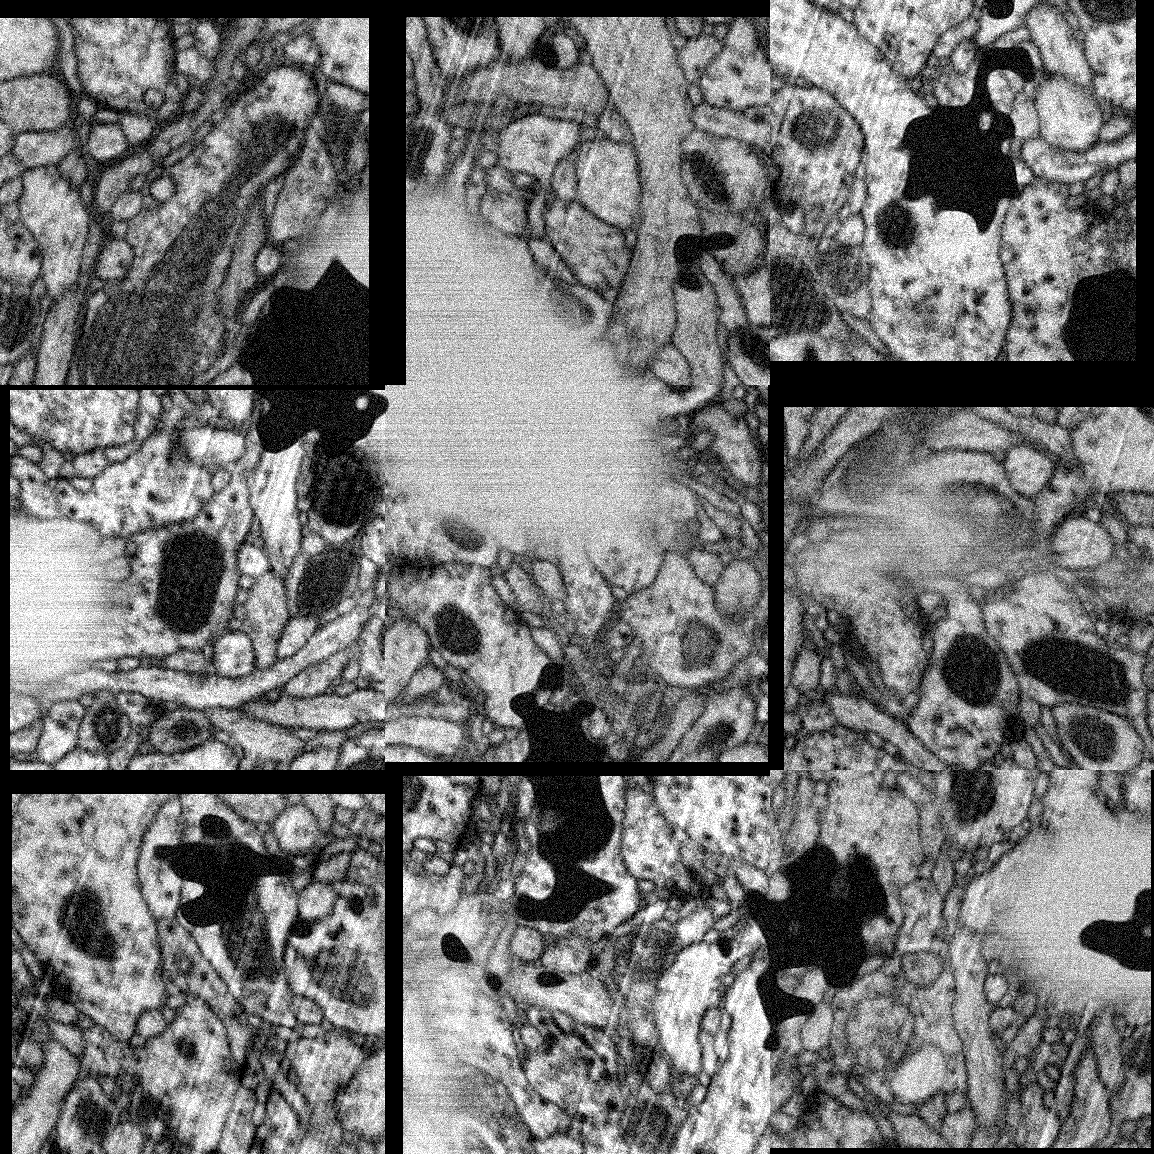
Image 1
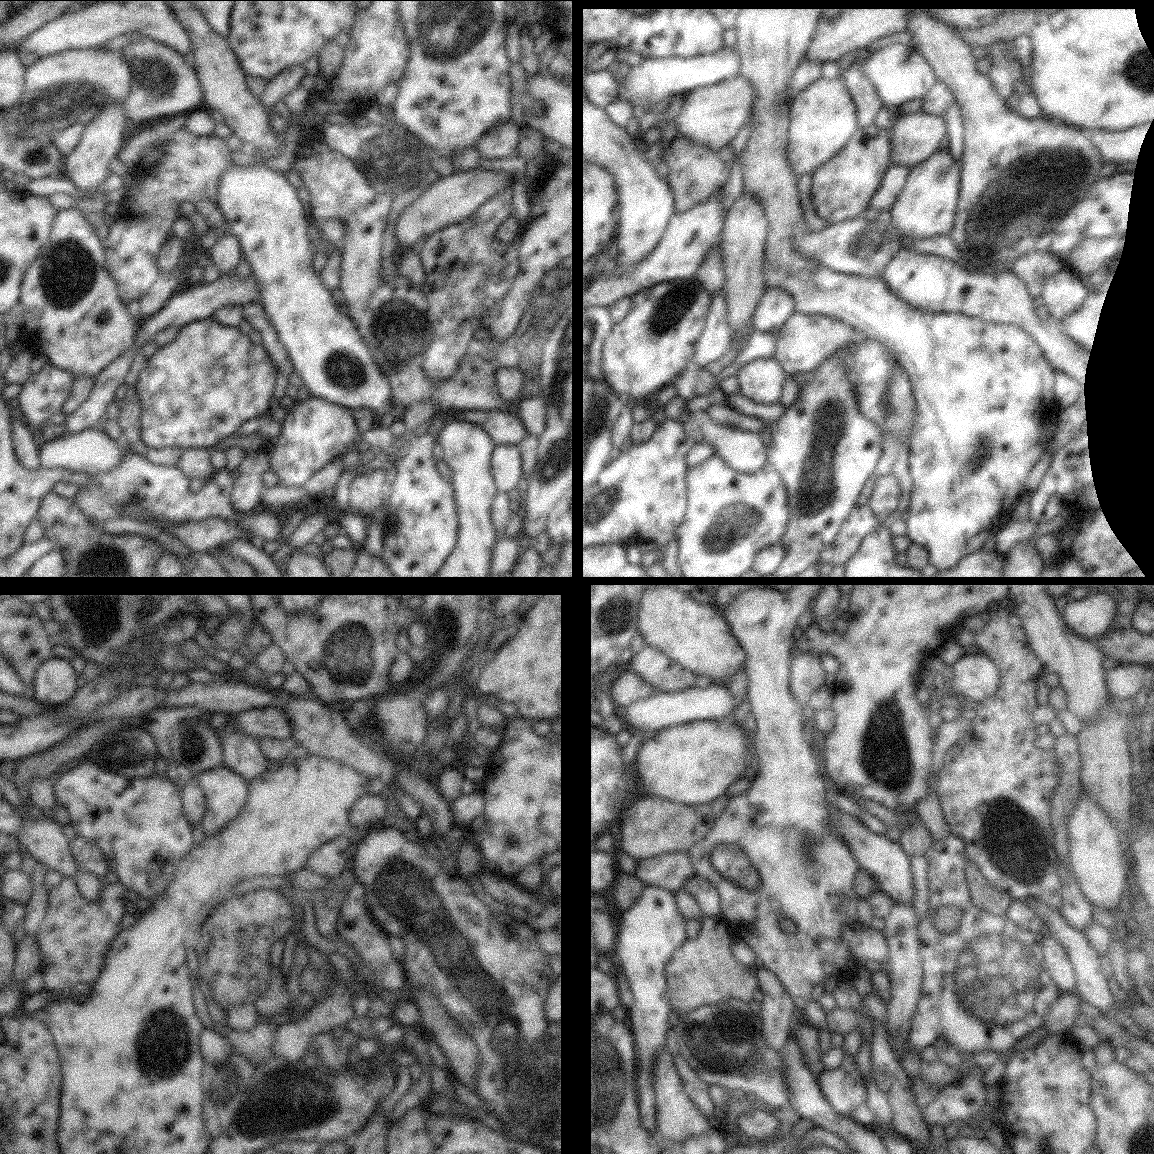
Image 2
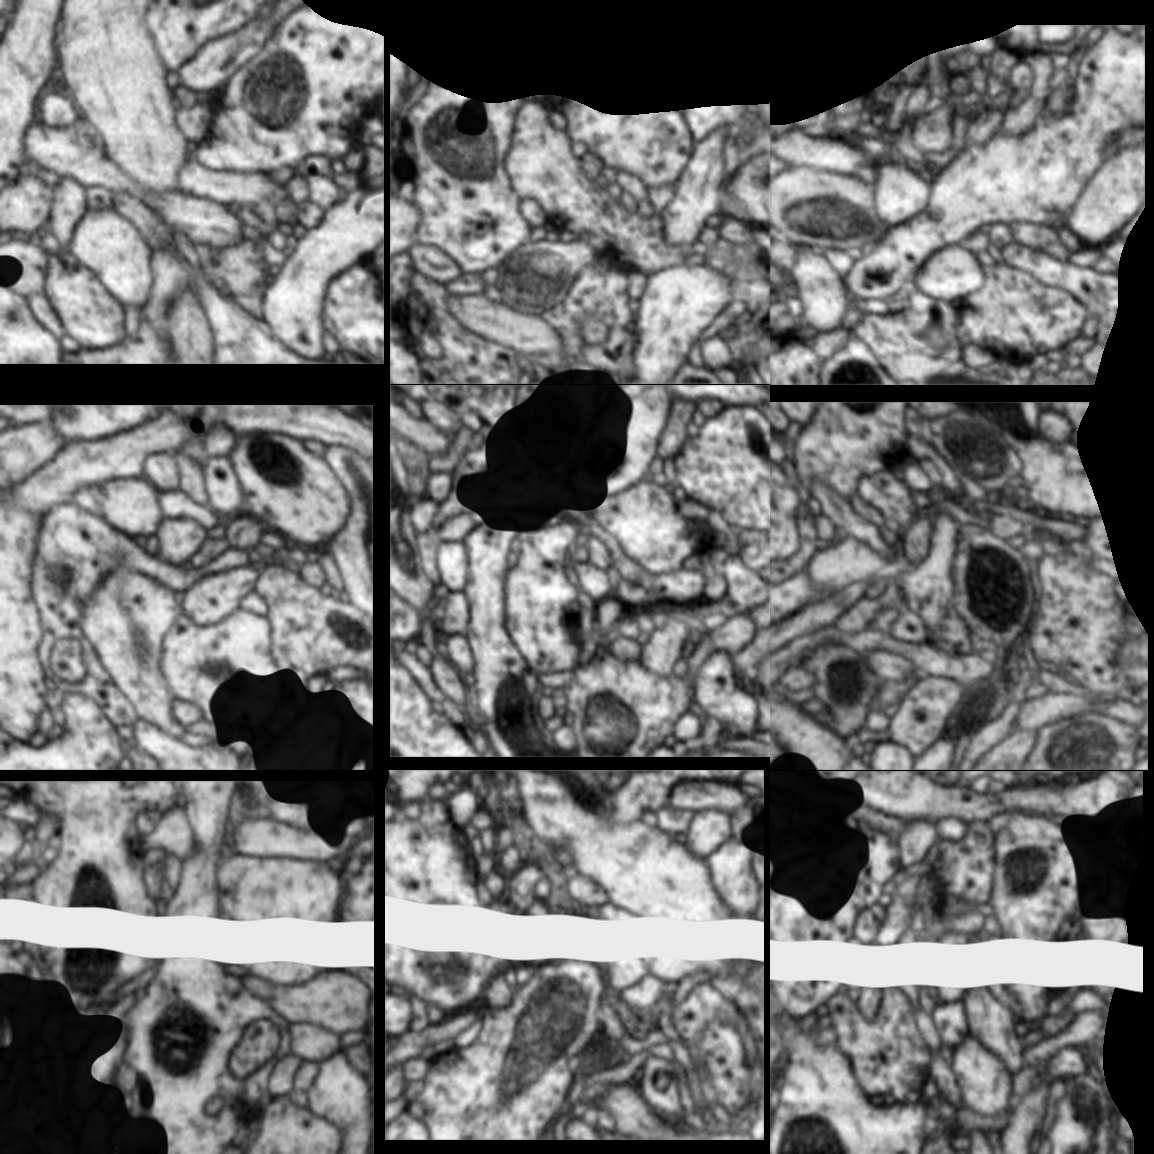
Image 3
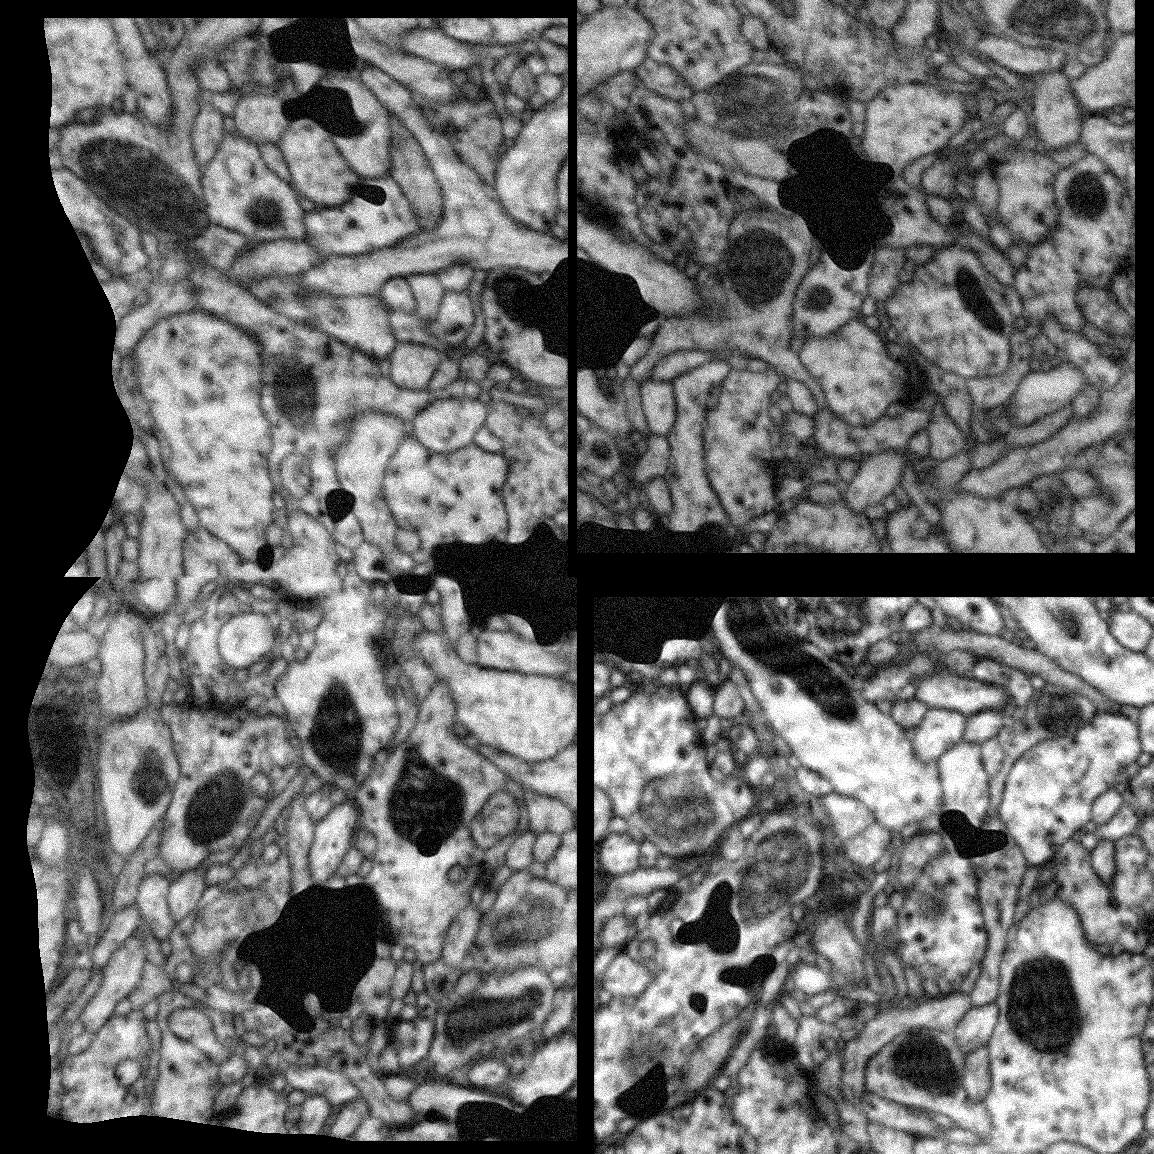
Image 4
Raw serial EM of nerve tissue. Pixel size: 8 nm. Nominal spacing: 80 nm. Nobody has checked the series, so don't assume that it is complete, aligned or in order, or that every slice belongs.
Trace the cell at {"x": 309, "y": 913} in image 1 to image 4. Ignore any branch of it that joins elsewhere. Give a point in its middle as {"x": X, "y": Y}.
{"x": 449, "y": 424}

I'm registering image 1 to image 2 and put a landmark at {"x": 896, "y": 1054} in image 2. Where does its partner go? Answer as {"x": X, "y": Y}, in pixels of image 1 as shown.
{"x": 986, "y": 1097}

